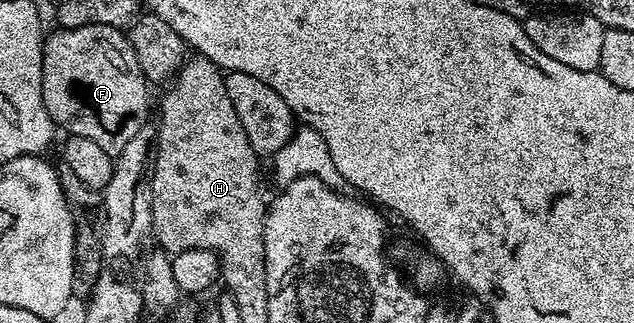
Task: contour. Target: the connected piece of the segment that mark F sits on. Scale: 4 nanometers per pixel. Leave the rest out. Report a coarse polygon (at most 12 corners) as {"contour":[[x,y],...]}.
{"contour":[[58,28],[42,97],[59,129],[122,152],[150,96],[129,35]]}

